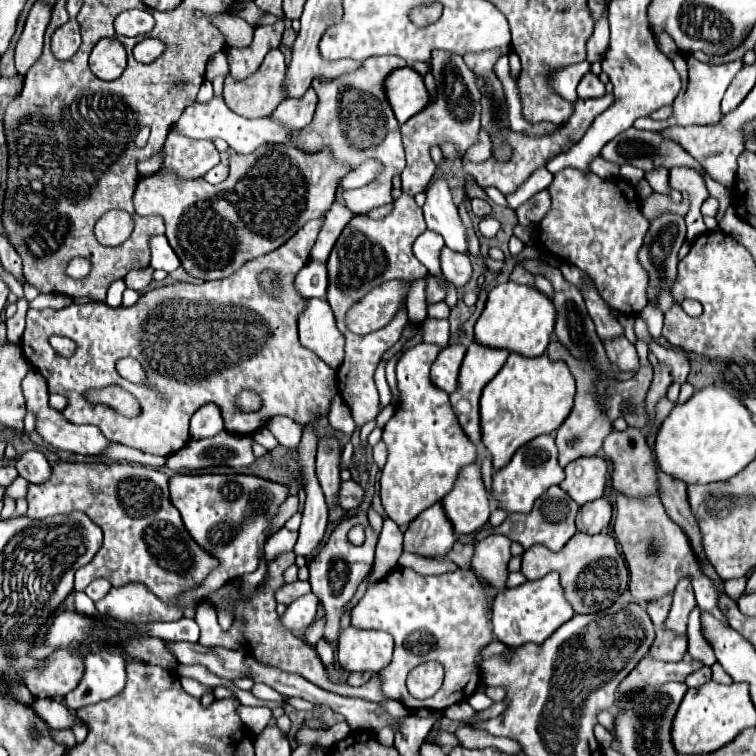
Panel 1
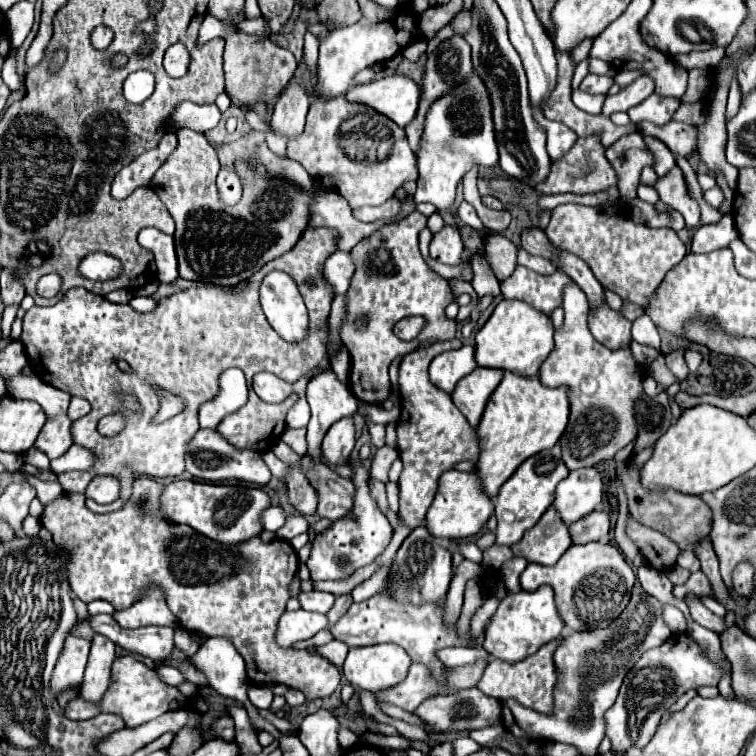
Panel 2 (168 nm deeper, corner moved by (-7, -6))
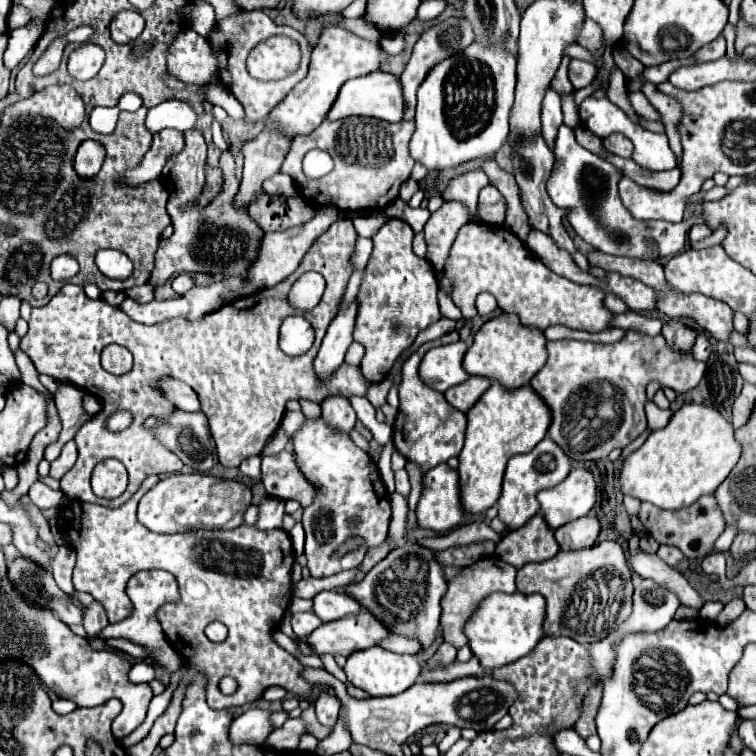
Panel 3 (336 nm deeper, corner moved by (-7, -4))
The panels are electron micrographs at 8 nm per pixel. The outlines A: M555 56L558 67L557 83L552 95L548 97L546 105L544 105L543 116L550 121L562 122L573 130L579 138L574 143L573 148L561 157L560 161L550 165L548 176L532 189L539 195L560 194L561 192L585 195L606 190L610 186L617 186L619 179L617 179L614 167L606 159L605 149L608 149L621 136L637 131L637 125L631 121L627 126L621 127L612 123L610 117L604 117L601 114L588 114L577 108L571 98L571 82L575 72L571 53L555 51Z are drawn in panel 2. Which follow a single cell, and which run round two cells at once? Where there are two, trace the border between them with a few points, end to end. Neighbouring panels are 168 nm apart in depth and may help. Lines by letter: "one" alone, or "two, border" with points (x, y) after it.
A: two, border (579, 137), (594, 134), (605, 148)

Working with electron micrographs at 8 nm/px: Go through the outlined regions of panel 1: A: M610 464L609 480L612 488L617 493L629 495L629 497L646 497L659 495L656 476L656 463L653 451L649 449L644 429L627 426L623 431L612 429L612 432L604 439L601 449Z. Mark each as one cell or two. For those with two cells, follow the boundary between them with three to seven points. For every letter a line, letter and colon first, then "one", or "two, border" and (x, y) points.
A: one

